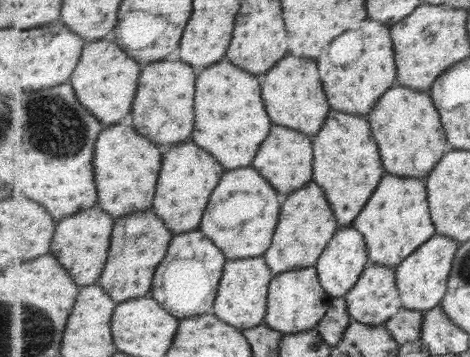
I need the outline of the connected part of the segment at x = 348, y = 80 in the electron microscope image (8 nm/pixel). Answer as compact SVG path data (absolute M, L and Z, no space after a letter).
M365 19L359 27L359 33L363 37L363 53L359 59L347 65L335 65L329 59L329 51L327 51L325 55L319 57L319 71L323 75L327 99L333 109L347 111L353 115L367 115L375 107L375 103L381 99L381 95L389 91L397 81L397 65L395 65L393 47L385 47L385 43L393 43L391 31L387 25Z

